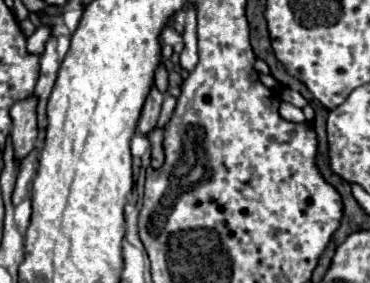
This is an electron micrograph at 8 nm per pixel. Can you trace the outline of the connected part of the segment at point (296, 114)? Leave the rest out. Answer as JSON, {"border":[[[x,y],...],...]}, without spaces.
{"border":[[[282,102],[280,114],[282,114],[286,120],[290,120],[290,122],[304,122],[304,120],[306,120],[304,114],[302,114],[302,110],[300,110],[300,108],[294,108],[290,102]]]}

